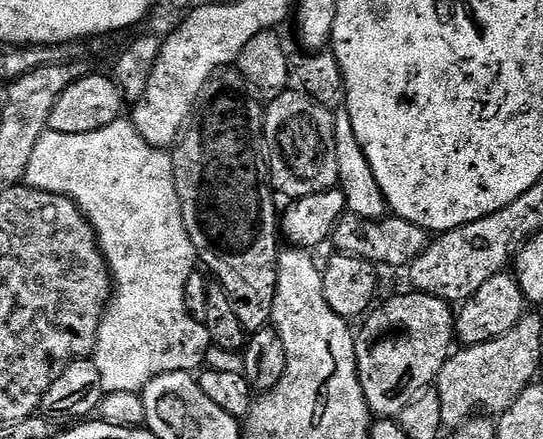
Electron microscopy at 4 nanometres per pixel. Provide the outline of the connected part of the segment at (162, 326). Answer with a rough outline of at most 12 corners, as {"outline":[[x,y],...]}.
{"outline":[[129,120],[39,136],[24,181],[68,196],[113,275],[107,392],[196,371],[199,259],[172,157]]}

